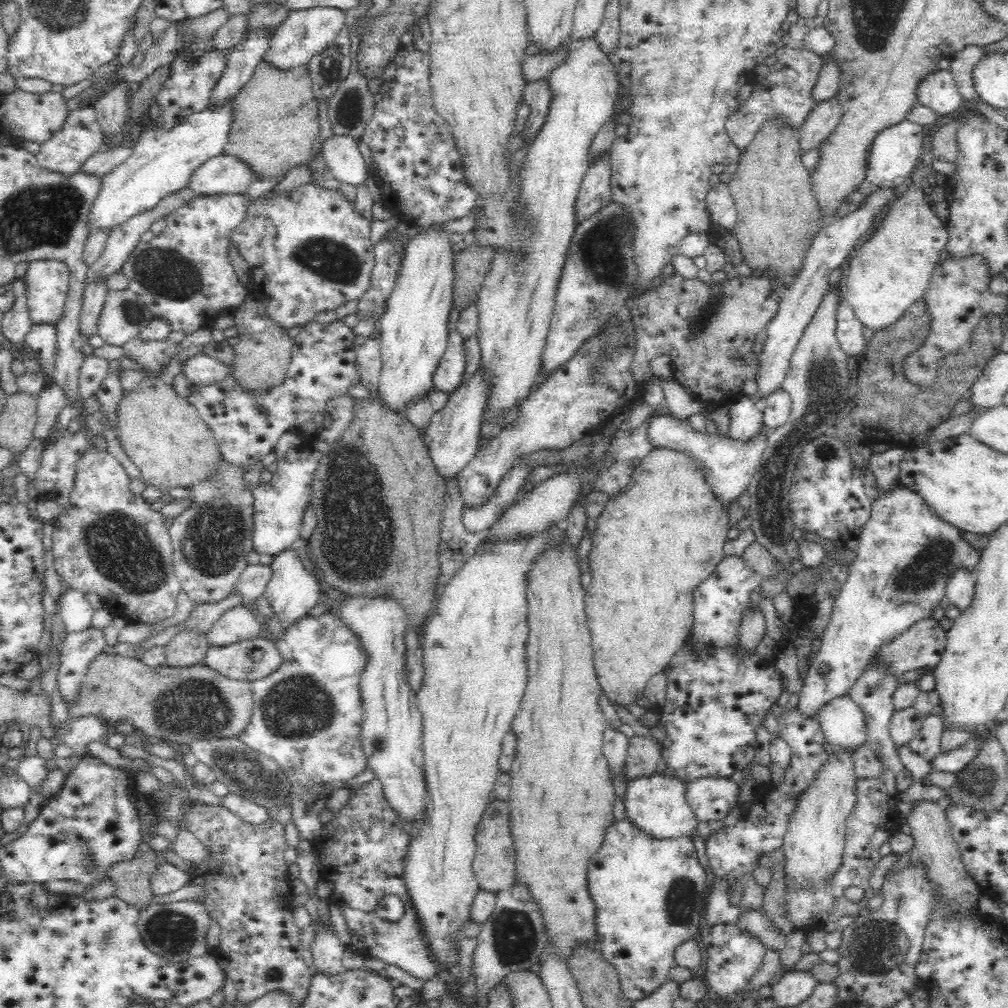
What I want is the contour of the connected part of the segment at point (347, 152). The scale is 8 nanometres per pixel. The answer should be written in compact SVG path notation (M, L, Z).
M333 135L321 146L321 156L329 176L356 187L369 176L369 168L357 142L350 136Z

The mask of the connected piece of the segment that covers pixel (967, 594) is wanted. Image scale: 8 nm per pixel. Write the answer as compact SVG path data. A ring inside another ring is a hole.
M964 567L954 570L945 589L946 598L952 605L956 605L963 611L973 602L976 580L975 570L970 571L970 569L964 569Z

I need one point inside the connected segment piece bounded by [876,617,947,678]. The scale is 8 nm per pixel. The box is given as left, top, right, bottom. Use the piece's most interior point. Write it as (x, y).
(922, 646)

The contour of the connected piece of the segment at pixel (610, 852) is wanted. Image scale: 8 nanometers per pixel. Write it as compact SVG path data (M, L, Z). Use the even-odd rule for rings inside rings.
M628 818L628 820L615 820L605 833L604 842L596 851L596 854L590 859L587 870L588 890L590 896L596 905L596 928L597 928L597 947L600 949L602 956L616 969L619 976L619 983L628 1000L637 1001L650 996L662 983L668 978L669 970L675 965L674 954L676 947L682 942L692 939L692 936L701 927L704 922L702 917L702 909L705 908L706 897L709 885L706 885L706 867L702 867L698 862L698 854L694 842L693 835L683 835L672 838L654 838L636 827L636 825Z

